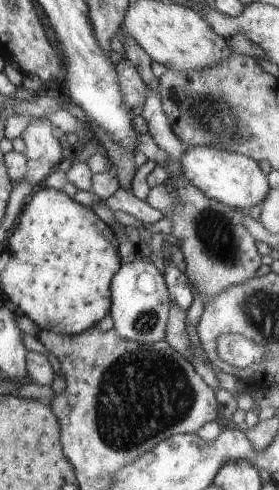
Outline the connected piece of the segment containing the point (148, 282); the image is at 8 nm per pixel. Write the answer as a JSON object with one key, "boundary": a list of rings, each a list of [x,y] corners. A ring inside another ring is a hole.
{"boundary":[[[139,256],[131,262],[123,263],[115,272],[110,285],[111,309],[116,332],[129,341],[155,343],[166,338],[171,299],[164,274],[157,270],[153,262]]]}

